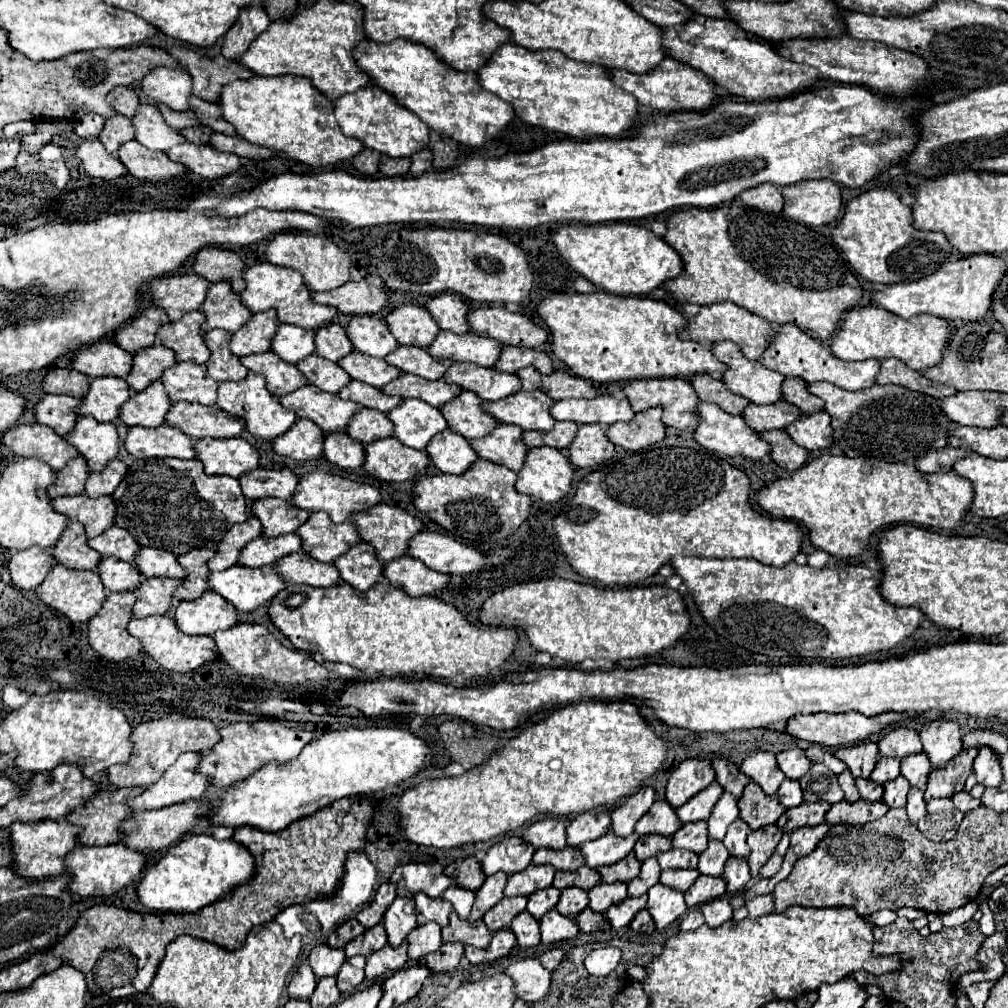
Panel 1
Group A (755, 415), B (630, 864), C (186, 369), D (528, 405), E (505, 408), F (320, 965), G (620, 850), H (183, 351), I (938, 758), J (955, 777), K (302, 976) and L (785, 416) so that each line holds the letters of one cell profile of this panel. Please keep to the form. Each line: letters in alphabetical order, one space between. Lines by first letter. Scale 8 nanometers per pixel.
A L
B
C
D E
F
G
H
I
J
K

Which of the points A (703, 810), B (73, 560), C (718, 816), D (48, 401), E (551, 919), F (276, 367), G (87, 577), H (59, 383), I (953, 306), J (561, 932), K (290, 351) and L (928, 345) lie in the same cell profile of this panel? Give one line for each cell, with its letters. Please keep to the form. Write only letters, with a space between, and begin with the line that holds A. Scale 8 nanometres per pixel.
A
B
C
D
E J
F
G
H
I
K
L

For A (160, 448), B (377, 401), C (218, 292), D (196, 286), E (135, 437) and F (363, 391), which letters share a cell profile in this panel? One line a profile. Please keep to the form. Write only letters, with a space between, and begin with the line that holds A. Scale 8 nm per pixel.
A E
B F
C
D

